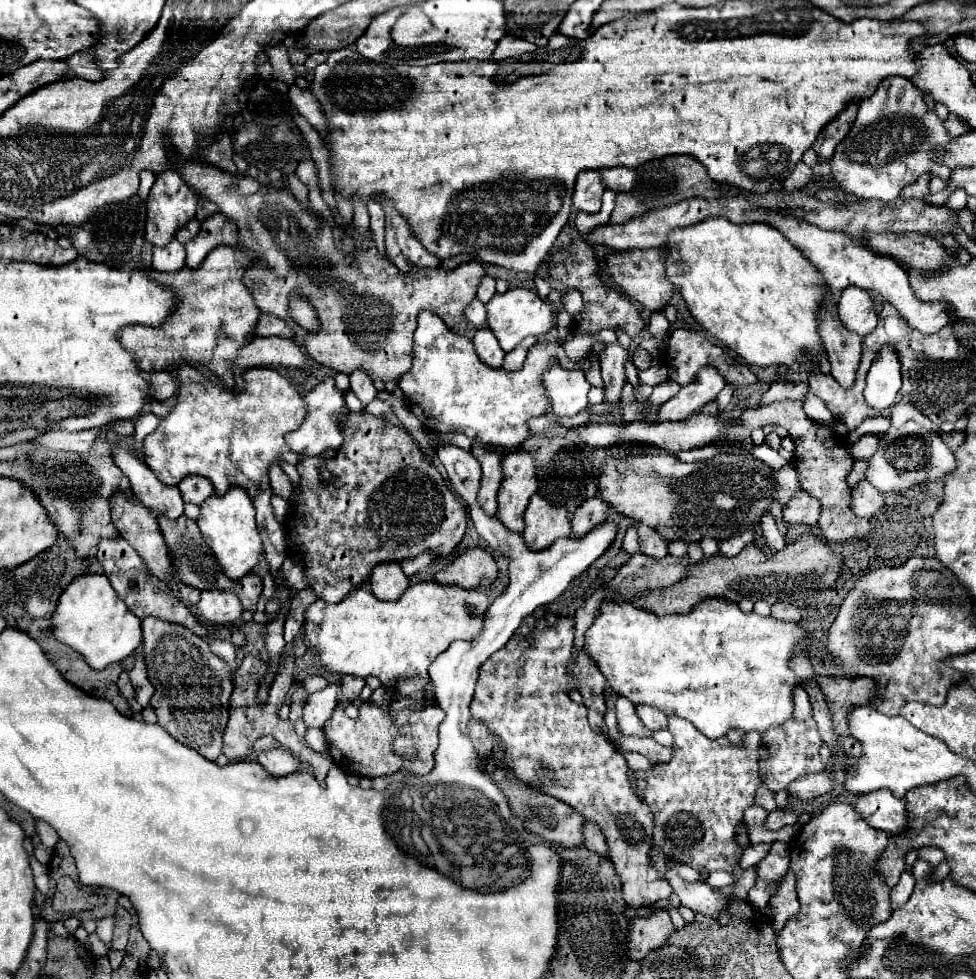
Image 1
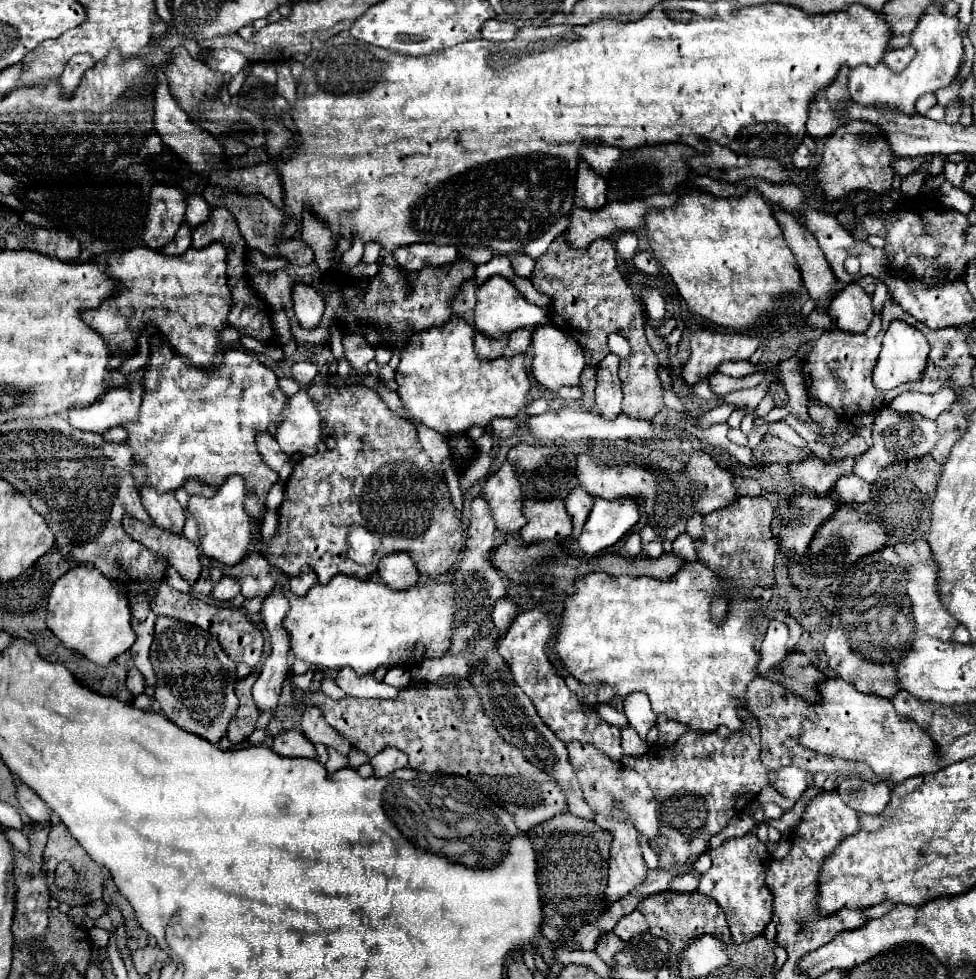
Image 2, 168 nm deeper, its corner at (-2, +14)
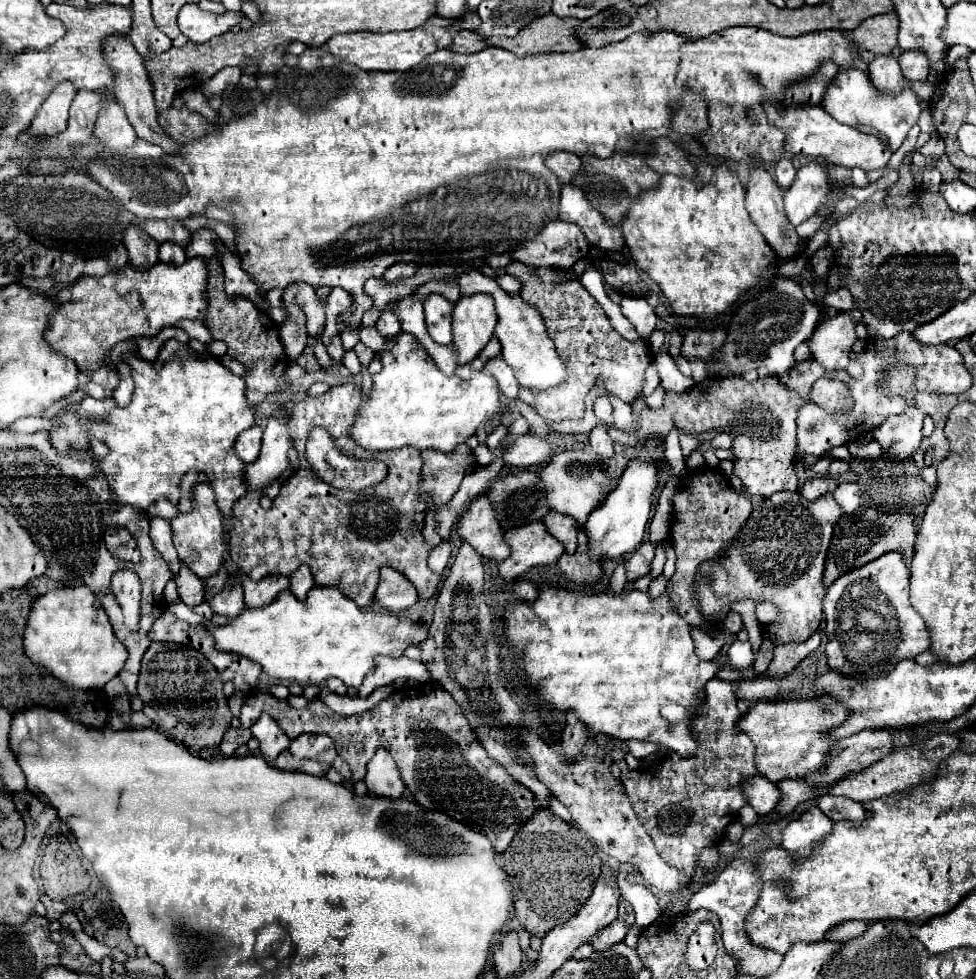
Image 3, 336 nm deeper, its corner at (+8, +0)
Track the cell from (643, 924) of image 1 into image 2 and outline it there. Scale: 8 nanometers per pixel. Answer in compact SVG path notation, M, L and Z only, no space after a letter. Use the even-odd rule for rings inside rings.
M634 910L628 916L622 916L620 922L614 926L614 934L624 942L628 942L632 936L642 932L648 932L648 924L644 922L644 916L638 910Z

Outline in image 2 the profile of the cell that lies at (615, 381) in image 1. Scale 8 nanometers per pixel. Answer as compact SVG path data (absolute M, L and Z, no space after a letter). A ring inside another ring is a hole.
M608 354L598 366L598 386L596 386L596 410L604 418L616 418L620 414L622 402L622 380L618 378L616 354Z

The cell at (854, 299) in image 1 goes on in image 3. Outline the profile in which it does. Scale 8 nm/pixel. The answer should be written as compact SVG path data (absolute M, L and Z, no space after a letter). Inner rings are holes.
M836 312L824 318L810 338L812 358L826 370L846 368L850 362L850 350L856 342L856 324L848 312Z

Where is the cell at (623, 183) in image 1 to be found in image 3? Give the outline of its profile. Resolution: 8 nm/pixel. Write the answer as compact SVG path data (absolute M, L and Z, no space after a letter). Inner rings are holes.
M554 152L546 158L546 166L560 178L562 184L566 184L582 168L582 160L570 152Z

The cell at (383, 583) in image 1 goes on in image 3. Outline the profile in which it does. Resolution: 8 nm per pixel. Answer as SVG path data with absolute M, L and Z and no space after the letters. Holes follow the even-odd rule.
M382 566L374 600L388 612L398 614L410 608L418 600L418 594L410 580L406 580L406 576L402 576L398 570L390 566Z

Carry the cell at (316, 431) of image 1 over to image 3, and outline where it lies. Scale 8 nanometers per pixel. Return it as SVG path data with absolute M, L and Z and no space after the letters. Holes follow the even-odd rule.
M276 408L264 430L258 460L244 468L244 476L252 490L260 490L260 486L268 486L288 468L290 464L288 450L292 446L294 442L288 432L288 414L284 408Z

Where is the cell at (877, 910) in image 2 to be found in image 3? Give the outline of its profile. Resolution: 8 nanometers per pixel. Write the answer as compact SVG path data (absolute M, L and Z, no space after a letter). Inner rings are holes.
M860 920L844 922L844 924L840 924L838 928L830 930L830 932L826 934L826 940L838 940L838 942L846 942L846 940L850 940L850 938L860 936L864 930L866 930L866 924L864 924L864 922L860 922Z

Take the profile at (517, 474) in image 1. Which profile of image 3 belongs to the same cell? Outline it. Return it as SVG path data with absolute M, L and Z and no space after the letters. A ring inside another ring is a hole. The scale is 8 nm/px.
M478 496L468 512L462 514L458 522L458 534L462 540L470 542L472 548L486 558L502 562L510 554L510 546L504 542L496 510L488 496Z

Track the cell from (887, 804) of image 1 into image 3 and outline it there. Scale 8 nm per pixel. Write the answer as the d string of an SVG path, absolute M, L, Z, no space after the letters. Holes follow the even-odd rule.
M822 796L818 798L818 808L832 820L850 820L854 824L862 824L866 820L866 808L860 802L854 802L846 796Z

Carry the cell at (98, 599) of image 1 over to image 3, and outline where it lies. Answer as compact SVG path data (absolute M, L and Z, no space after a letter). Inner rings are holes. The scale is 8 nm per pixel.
M62 586L36 598L28 614L24 632L24 650L30 658L48 668L72 688L102 688L126 662L126 648L116 640L112 624L98 604L94 592L86 586Z

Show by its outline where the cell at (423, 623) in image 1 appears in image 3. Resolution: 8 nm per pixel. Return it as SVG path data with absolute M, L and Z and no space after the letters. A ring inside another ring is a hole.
M314 586L308 592L308 600L298 602L292 592L282 592L270 606L264 608L252 608L244 610L240 616L232 618L226 626L212 626L206 622L206 628L212 632L216 640L216 648L224 652L236 652L242 654L254 662L258 662L270 678L286 680L286 682L298 682L300 686L318 686L326 682L328 678L340 678L348 688L360 688L366 674L374 670L374 658L376 656L390 656L400 658L402 652L410 644L420 644L428 636L428 624L414 622L408 616L402 614L390 614L390 612L376 612L372 608L358 608L354 600L344 596L334 586Z

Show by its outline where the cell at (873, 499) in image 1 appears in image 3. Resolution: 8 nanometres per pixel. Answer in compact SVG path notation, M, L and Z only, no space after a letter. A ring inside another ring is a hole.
M778 492L764 498L746 522L746 528L730 544L726 558L714 564L702 564L698 570L696 592L700 610L716 620L730 612L730 604L752 598L756 602L774 602L780 610L776 622L768 626L764 636L776 644L802 642L818 630L822 618L824 558L834 524L840 520L842 508L832 494L808 502L798 492Z

